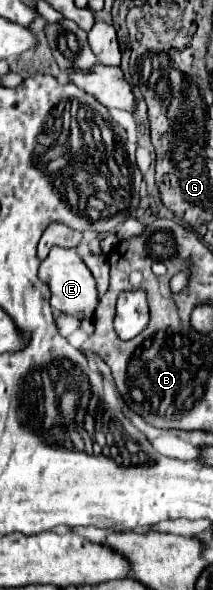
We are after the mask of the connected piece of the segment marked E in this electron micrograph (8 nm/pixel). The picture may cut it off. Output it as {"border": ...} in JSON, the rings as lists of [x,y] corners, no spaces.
{"border":[[[54,246],[48,254],[48,258],[40,264],[40,272],[38,278],[48,284],[50,288],[50,306],[54,310],[62,310],[70,316],[92,316],[96,306],[98,306],[98,290],[96,290],[96,282],[90,274],[90,270],[86,268],[86,264],[80,260],[80,256],[76,254],[76,250],[66,250],[60,246]]]}

